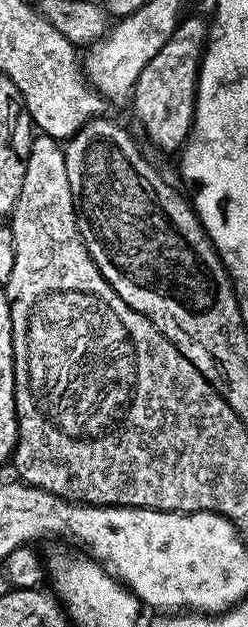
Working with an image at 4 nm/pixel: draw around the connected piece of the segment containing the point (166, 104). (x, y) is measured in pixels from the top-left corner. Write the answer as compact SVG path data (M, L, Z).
M183 17L168 44L144 64L144 72L140 72L134 85L134 114L151 144L162 150L181 151L190 136L190 125L194 123L194 97L198 91L198 69L202 67L207 37L207 19Z

